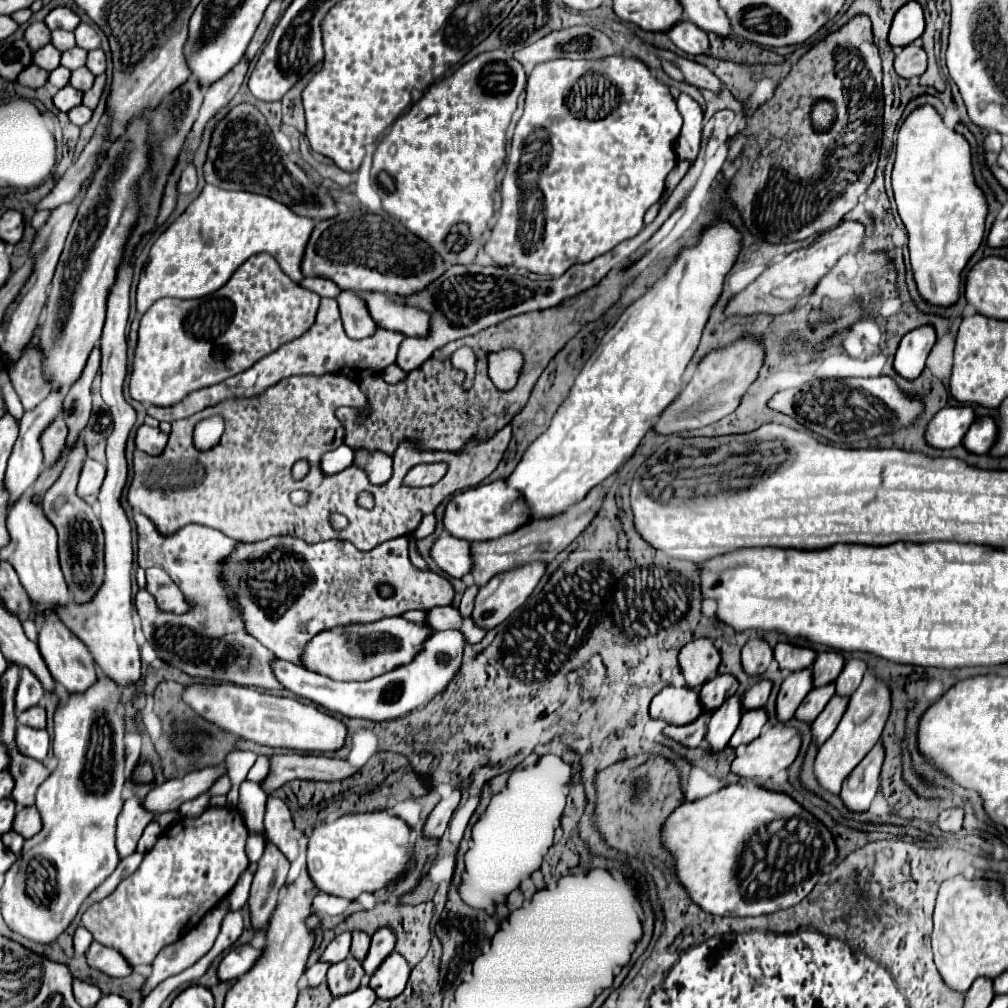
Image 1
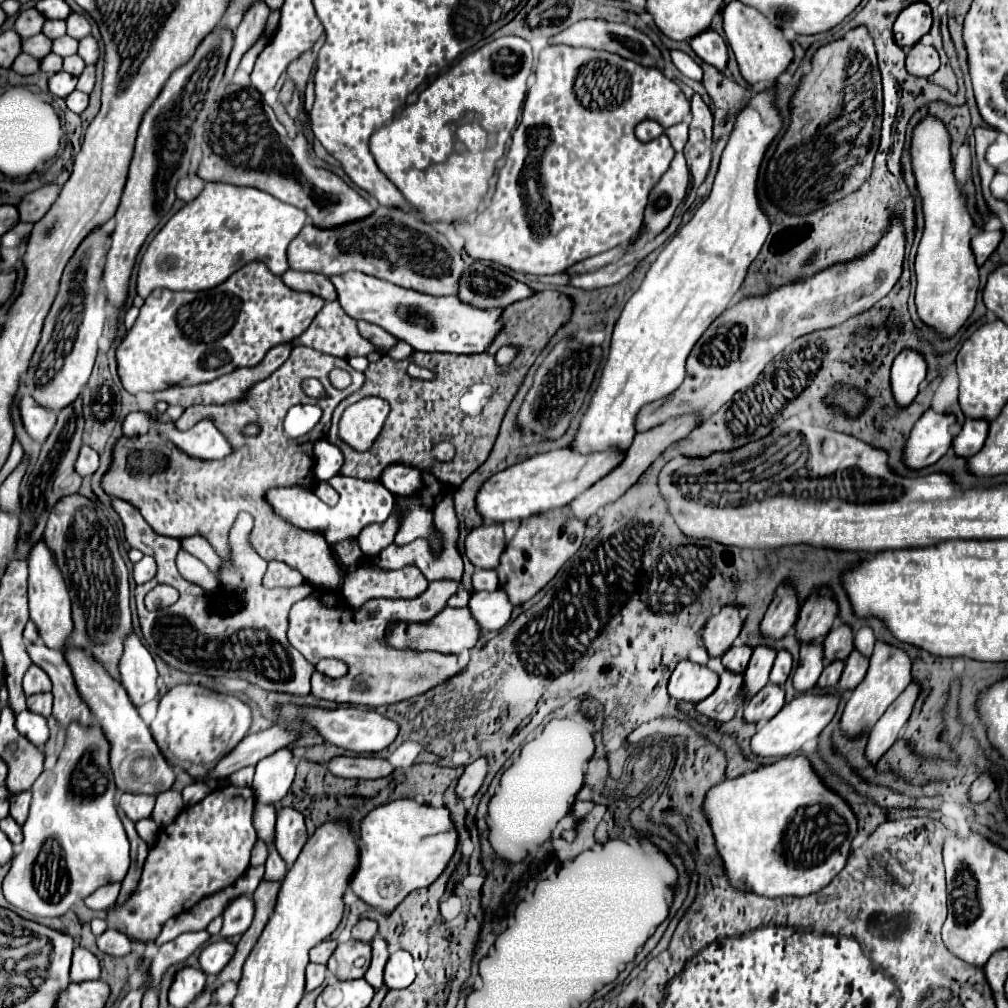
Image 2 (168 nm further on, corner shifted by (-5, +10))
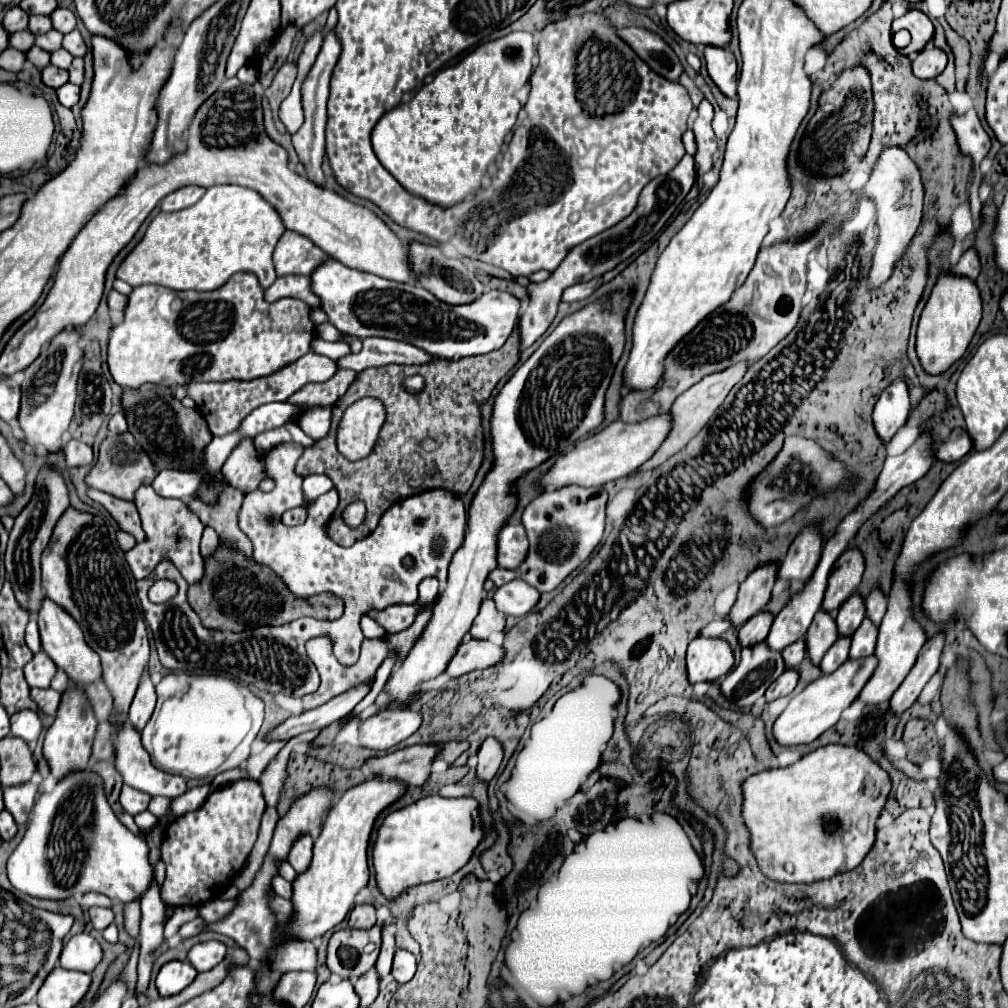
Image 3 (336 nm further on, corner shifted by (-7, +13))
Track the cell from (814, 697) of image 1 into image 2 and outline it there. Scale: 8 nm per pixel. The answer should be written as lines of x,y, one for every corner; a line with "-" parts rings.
834,661
834,663
830,663
830,665
822,671
822,675
820,675
820,679
818,679
818,687
820,687
820,689
836,687
836,683
840,681
842,669
844,669
844,663
842,663
842,661

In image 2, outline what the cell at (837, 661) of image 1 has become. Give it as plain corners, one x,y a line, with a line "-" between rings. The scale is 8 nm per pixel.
838,627
832,629
826,639
824,639
824,661
834,663
834,661
846,661
846,657
854,651
852,645
852,631
850,627

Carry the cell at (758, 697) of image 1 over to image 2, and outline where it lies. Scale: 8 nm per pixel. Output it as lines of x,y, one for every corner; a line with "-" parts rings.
780,651
776,655
776,661
774,661
774,667
770,671
770,683
774,685
784,685
788,673
792,669
792,655
788,651

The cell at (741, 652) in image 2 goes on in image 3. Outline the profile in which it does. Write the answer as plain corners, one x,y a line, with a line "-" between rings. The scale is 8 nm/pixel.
762,610
758,614
752,616
752,620
744,622
744,626
740,626
738,630
738,636
740,636
740,646
754,646
762,640
766,640
768,636
768,630
774,622
774,614
768,612
768,610

